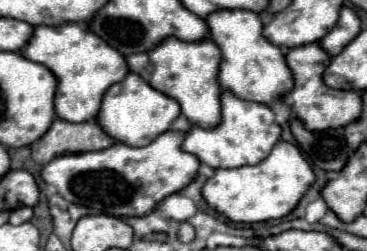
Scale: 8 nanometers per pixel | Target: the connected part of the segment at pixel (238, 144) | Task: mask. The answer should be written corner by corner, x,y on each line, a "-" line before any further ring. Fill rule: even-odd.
222,91
220,101
222,101
222,121
212,129
190,125
182,141
182,151
196,155
200,163
210,165
212,169
258,165
264,157
268,157
268,153
272,151
274,143
280,139
282,133
280,125
274,121
272,109
264,103
234,97
234,93
230,91

